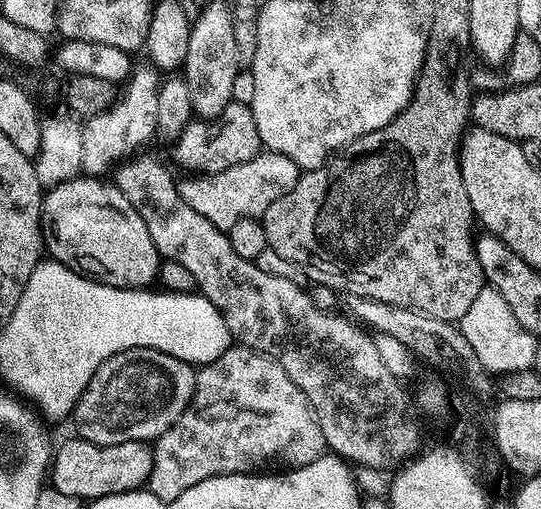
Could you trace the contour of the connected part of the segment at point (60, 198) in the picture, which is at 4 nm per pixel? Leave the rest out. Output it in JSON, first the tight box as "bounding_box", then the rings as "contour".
{"bounding_box":[40,175,160,289],"contour":[[[81,175],[73,181],[63,181],[61,185],[53,185],[44,193],[44,206],[40,208],[40,236],[44,238],[44,249],[53,261],[70,267],[83,277],[90,277],[104,285],[113,285],[115,289],[142,289],[151,286],[157,280],[160,270],[160,252],[150,239],[150,231],[146,231],[146,223],[142,223],[142,215],[130,207],[126,195],[118,191],[111,181],[104,181],[96,175]]]}

